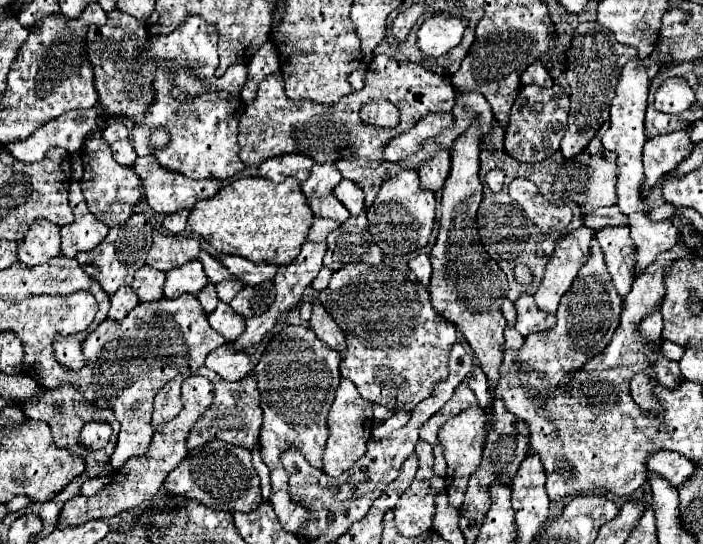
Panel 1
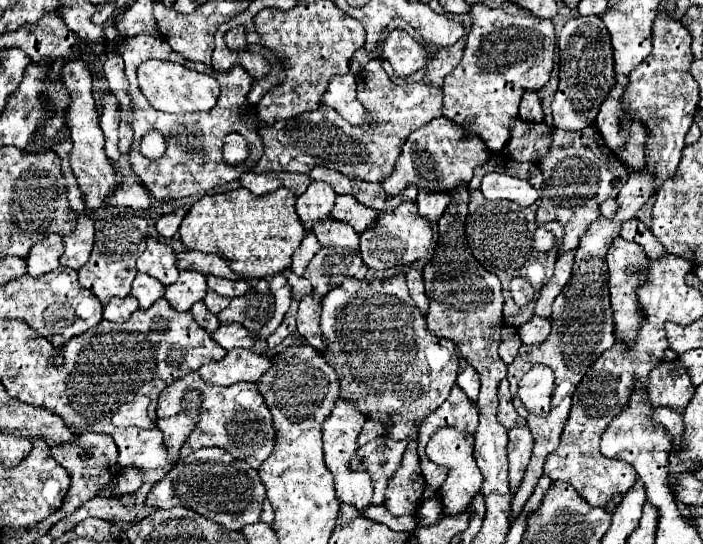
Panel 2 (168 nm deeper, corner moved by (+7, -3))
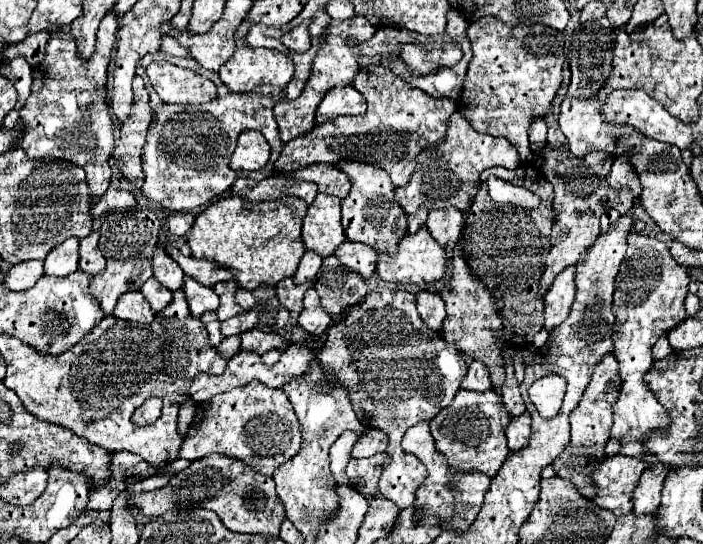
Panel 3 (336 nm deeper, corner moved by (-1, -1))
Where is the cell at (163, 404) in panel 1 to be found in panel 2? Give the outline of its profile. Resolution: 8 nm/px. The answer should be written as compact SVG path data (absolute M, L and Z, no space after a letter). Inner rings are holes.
M194 371L188 373L176 381L172 381L158 397L158 407L156 407L156 419L164 419L180 411L180 399L182 393L188 387L196 387L202 391L204 401L202 401L202 411L200 411L200 421L194 425L194 431L190 433L188 441L184 443L180 450L180 459L190 455L196 449L202 447L222 447L232 457L244 459L250 467L258 469L260 463L272 453L274 447L274 427L272 427L272 415L264 403L262 393L258 391L256 383L236 383L228 387L218 387L212 383L204 383L204 379Z

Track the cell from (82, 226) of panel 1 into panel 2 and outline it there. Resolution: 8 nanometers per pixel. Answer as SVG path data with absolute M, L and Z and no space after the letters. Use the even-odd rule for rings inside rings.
M78 215L76 229L64 237L64 253L60 255L60 263L70 269L80 269L92 251L94 243L94 221L88 215Z

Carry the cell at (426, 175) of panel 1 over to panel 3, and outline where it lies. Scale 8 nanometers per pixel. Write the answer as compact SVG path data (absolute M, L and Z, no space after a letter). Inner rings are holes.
M458 209L428 213L426 227L440 247L456 247L464 227L464 213L460 213Z

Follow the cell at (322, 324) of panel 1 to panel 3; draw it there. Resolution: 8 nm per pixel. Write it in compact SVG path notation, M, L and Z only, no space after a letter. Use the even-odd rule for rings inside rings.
M314 287L308 289L304 295L304 309L298 317L298 325L308 333L322 335L330 323L332 323L332 317L328 313L324 313L316 289Z

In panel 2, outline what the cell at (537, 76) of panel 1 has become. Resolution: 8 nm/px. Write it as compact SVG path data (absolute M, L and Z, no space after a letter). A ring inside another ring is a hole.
M524 91L522 101L520 101L520 117L524 121L542 121L544 113L542 113L542 103L536 91Z

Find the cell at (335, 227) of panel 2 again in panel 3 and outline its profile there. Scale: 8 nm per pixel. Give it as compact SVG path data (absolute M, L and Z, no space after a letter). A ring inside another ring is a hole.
M346 241L336 249L336 257L342 265L346 265L350 271L362 275L364 279L370 279L376 273L376 261L378 253L374 249L368 249L366 245Z

